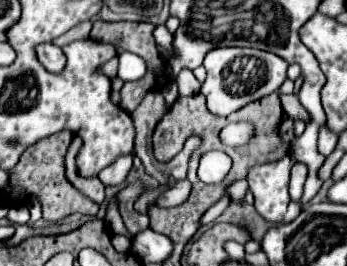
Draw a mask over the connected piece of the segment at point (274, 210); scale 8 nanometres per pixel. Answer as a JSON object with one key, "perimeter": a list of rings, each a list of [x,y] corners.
{"perimeter":[[[284,156],[274,162],[258,164],[250,168],[246,180],[254,194],[254,206],[260,210],[260,216],[273,223],[281,223],[290,202],[288,180],[294,158]]]}

